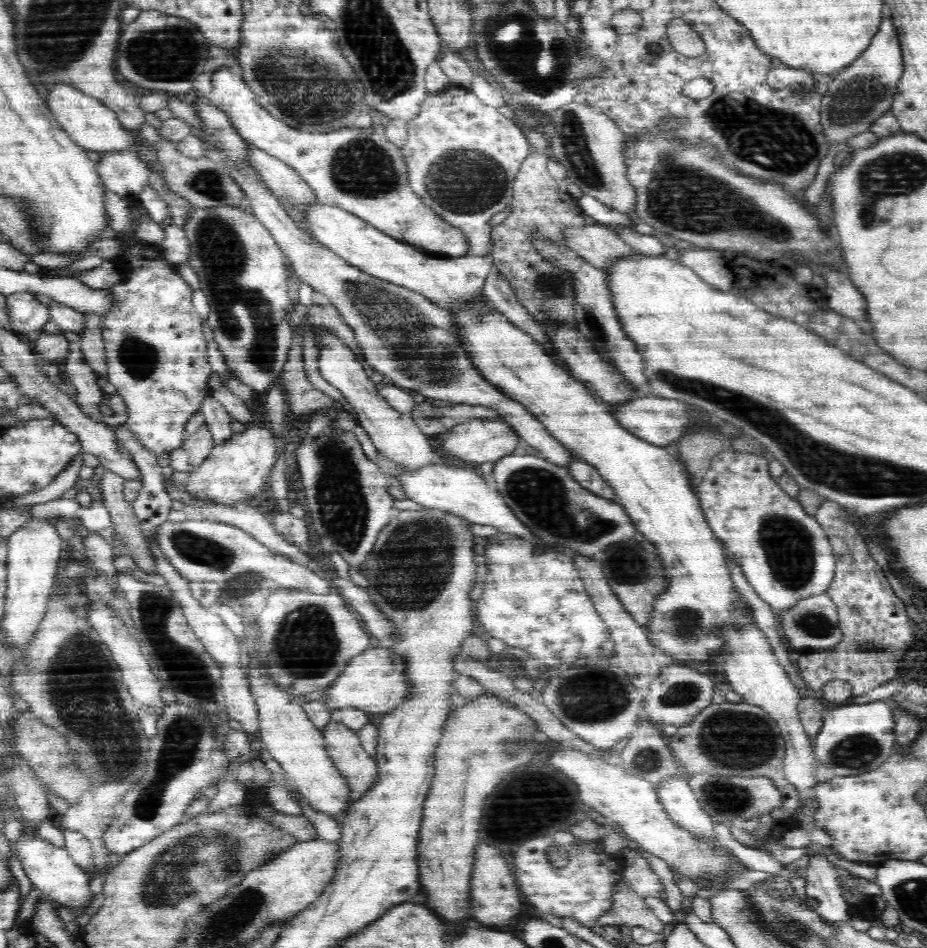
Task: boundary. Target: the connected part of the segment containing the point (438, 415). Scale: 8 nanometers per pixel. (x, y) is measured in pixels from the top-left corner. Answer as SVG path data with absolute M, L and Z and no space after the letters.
M462 403L454 408L436 408L430 404L416 406L414 412L416 425L424 434L442 434L442 432L452 431L454 426L463 424L471 419L502 420L499 413L492 407L472 406Z

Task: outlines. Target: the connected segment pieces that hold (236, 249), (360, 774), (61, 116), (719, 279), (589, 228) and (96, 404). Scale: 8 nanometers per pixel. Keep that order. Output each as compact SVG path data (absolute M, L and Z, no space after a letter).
M232 205L205 209L194 207L182 227L191 246L188 264L198 274L200 289L208 297L209 304L214 304L210 306L206 322L212 326L216 346L224 352L225 362L234 375L246 386L262 392L272 386L276 378L280 379L292 347L292 328L288 320L291 320L294 308L288 295L289 258L250 209Z
M328 719L323 727L322 736L326 751L334 762L335 768L347 781L350 791L362 796L376 782L378 766L364 749L360 739L345 723Z
M58 82L44 94L46 105L56 117L62 130L73 138L82 148L90 152L98 152L99 156L116 150L133 150L135 138L118 122L114 111L102 104L97 98L78 90L69 83Z
M683 249L682 262L690 266L692 270L698 270L698 276L712 284L718 290L732 290L734 288L734 274L728 270L724 258L718 254L717 250L706 249Z
M595 221L582 228L566 228L562 233L568 247L600 272L609 272L610 262L634 254L633 247L628 246L612 227Z
M70 342L65 369L74 388L76 388L77 404L82 412L94 420L102 418L100 404L107 400L107 395L98 385L97 374L86 362L79 342Z

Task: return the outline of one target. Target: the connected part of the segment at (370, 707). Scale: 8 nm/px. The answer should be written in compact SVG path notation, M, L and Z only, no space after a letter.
M384 644L384 648L366 650L364 654L358 654L348 663L342 676L325 689L325 695L319 700L324 708L329 711L340 708L355 708L366 713L389 713L401 706L412 696L412 681L410 671L404 655L394 653L390 647Z

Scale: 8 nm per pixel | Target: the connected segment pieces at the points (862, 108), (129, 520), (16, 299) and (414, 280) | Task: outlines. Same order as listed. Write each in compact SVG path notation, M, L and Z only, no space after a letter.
M884 7L884 20L880 24L878 34L874 36L872 44L864 54L856 58L851 66L842 71L828 86L828 94L821 102L821 125L828 145L844 144L858 134L870 131L870 126L886 111L891 110L897 84L904 74L905 63L902 58L900 35L898 26L894 23L892 9Z
M105 469L101 473L98 486L104 506L108 509L116 533L122 537L125 548L131 551L133 562L148 574L157 574L156 559L149 548L149 542L141 529L141 521L136 518L132 505L124 498L122 492L125 478Z
M26 292L7 297L7 314L12 331L26 337L37 333L51 319L49 306Z
M317 199L308 203L303 210L303 213L299 216L301 218L301 224L309 230L310 233L314 233L314 238L318 240L318 242L322 243L324 246L327 246L330 250L334 251L334 254L343 258L346 262L349 262L350 265L356 266L360 268L360 270L365 271L366 274L373 275L375 278L380 278L382 281L385 282L392 282L394 285L405 287L406 289L414 290L414 292L422 294L425 298L428 298L432 303L436 304L440 309L447 310L447 312L452 312L452 308L454 308L454 304L460 304L462 300L474 300L474 296L479 296L479 298L485 298L484 292L484 282L486 282L487 277L492 273L492 269L494 268L495 264L492 260L491 255L491 242L490 242L490 254L479 255L479 256L469 256L464 257L438 257L432 256L432 254L428 254L426 252L419 252L418 249L411 248L408 244L403 244L402 241L398 241L388 234L383 233L381 230L378 230L375 226L372 226L369 222L362 220L362 218L358 218L358 215L352 214L347 210L342 210L338 206L327 205L326 203L319 202Z

